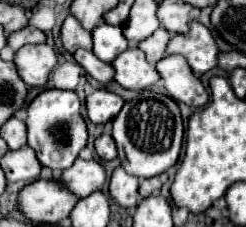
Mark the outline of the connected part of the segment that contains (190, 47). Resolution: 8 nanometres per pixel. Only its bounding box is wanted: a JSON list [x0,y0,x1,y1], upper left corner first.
[167,22,219,76]

